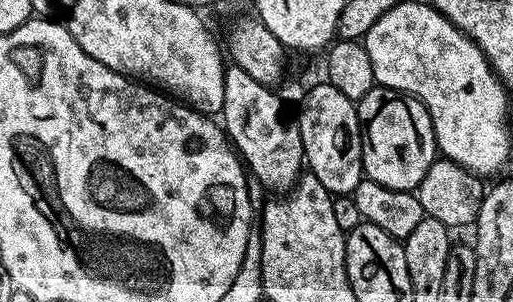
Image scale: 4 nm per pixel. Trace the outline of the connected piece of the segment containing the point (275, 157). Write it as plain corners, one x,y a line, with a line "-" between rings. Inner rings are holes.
230,65
226,67
224,105
220,112
226,118
224,130
236,148
249,174
254,175
266,187
293,188
304,171
302,138
297,122
286,116
280,100
271,88
252,81
244,69

